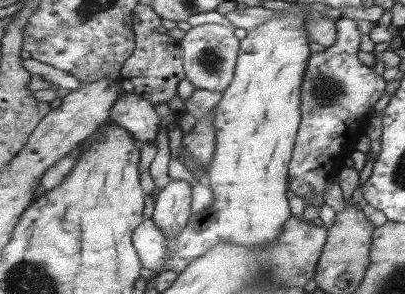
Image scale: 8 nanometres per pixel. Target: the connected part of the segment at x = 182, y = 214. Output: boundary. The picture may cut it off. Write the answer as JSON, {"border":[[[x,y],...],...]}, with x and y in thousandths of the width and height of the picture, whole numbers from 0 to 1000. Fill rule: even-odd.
{"border":[[[422,609],[393,653],[375,745],[420,816],[444,803],[444,789],[464,769],[474,735],[469,690],[474,690],[474,626],[459,616]]]}

